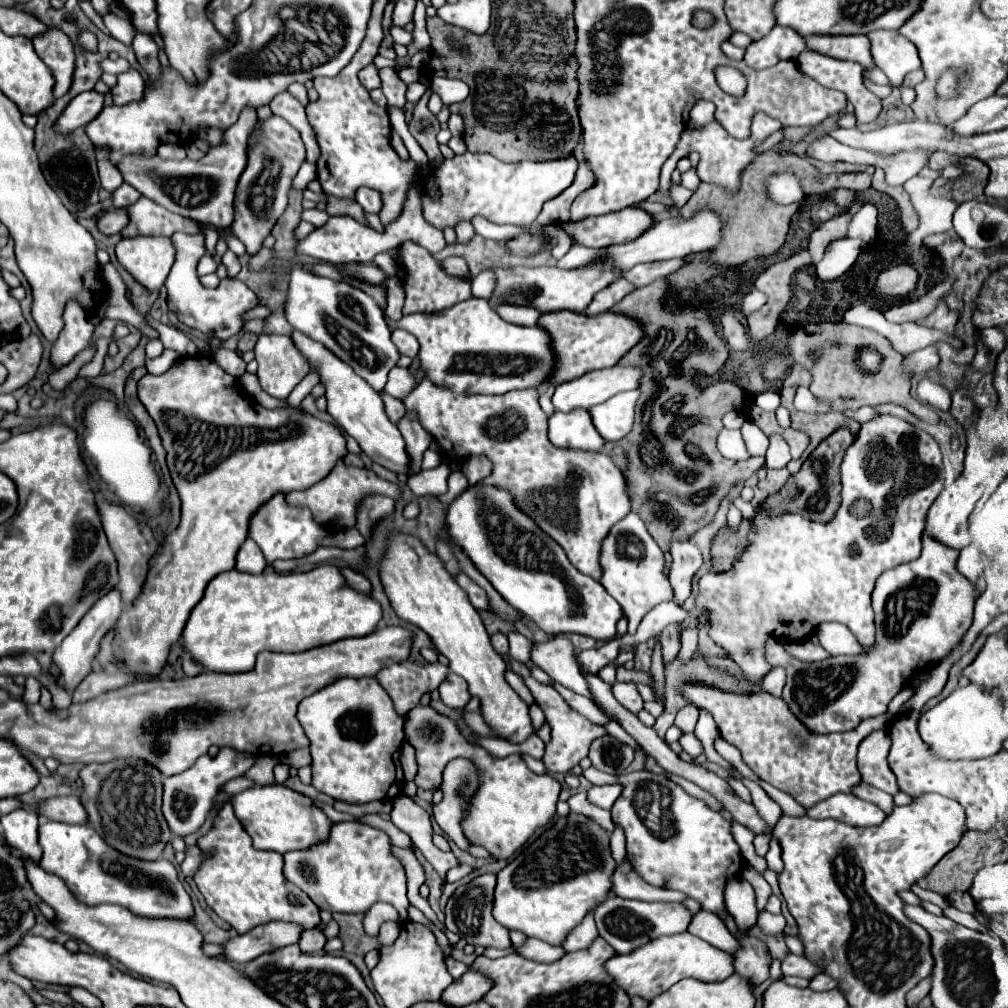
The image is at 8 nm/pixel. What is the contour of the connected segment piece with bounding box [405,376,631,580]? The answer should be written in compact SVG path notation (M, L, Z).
M427 376L405 400L407 410L415 410L421 416L421 424L441 444L449 460L469 458L473 454L485 454L493 462L493 474L481 484L495 484L511 490L515 502L527 516L531 516L539 528L543 528L553 540L567 552L569 562L581 572L599 580L599 544L607 536L611 524L619 522L631 510L631 502L625 490L625 476L605 452L587 452L557 448L547 438L547 414L539 406L537 390L513 390L501 396L481 394L457 394L447 386L433 384Z

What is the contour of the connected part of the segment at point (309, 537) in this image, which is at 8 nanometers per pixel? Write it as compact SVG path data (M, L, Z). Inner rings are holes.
M275 494L273 498L269 498L265 504L261 504L255 510L255 514L249 520L247 536L261 548L267 562L299 560L299 558L313 554L319 546L335 546L335 548L349 550L349 548L357 548L365 542L363 536L355 528L349 528L349 530L335 528L335 532L327 532L313 520L309 508L289 506L285 500L285 494ZM325 542L333 542L333 544L325 544Z

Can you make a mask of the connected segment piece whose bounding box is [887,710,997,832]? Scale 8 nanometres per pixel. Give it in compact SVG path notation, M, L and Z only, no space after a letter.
M905 712L889 722L887 732L891 736L891 750L887 756L891 772L897 776L899 790L909 794L913 800L935 792L959 802L965 810L965 830L989 830L997 820L997 802L985 784L985 772L997 768L997 756L983 760L943 760L939 758L919 736L917 722L921 712Z

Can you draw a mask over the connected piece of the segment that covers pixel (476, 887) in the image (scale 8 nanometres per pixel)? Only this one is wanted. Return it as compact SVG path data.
M491 872L481 874L481 876L473 878L469 884L459 886L453 892L453 896L449 898L449 906L445 912L445 928L459 934L461 938L465 938L473 946L495 946L495 948L509 948L511 946L509 930L505 926L501 926L491 914L495 880L497 880L497 876Z

